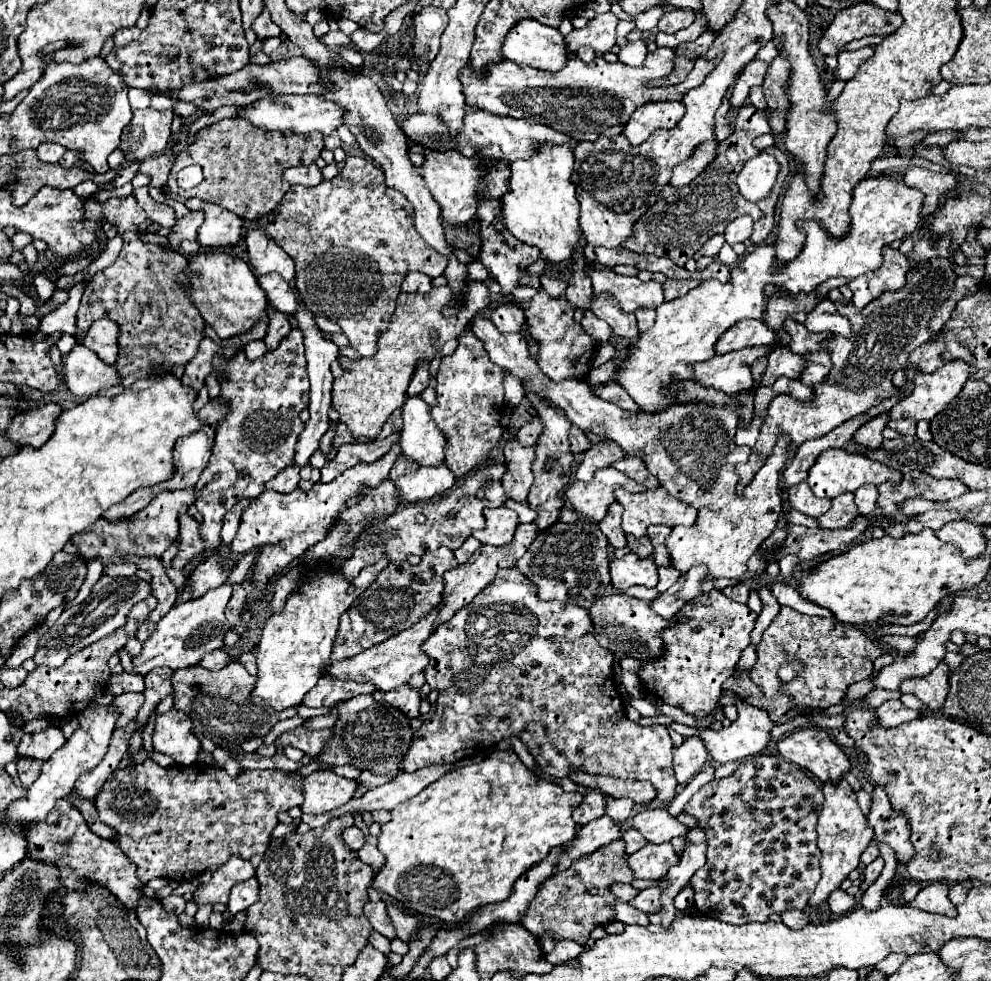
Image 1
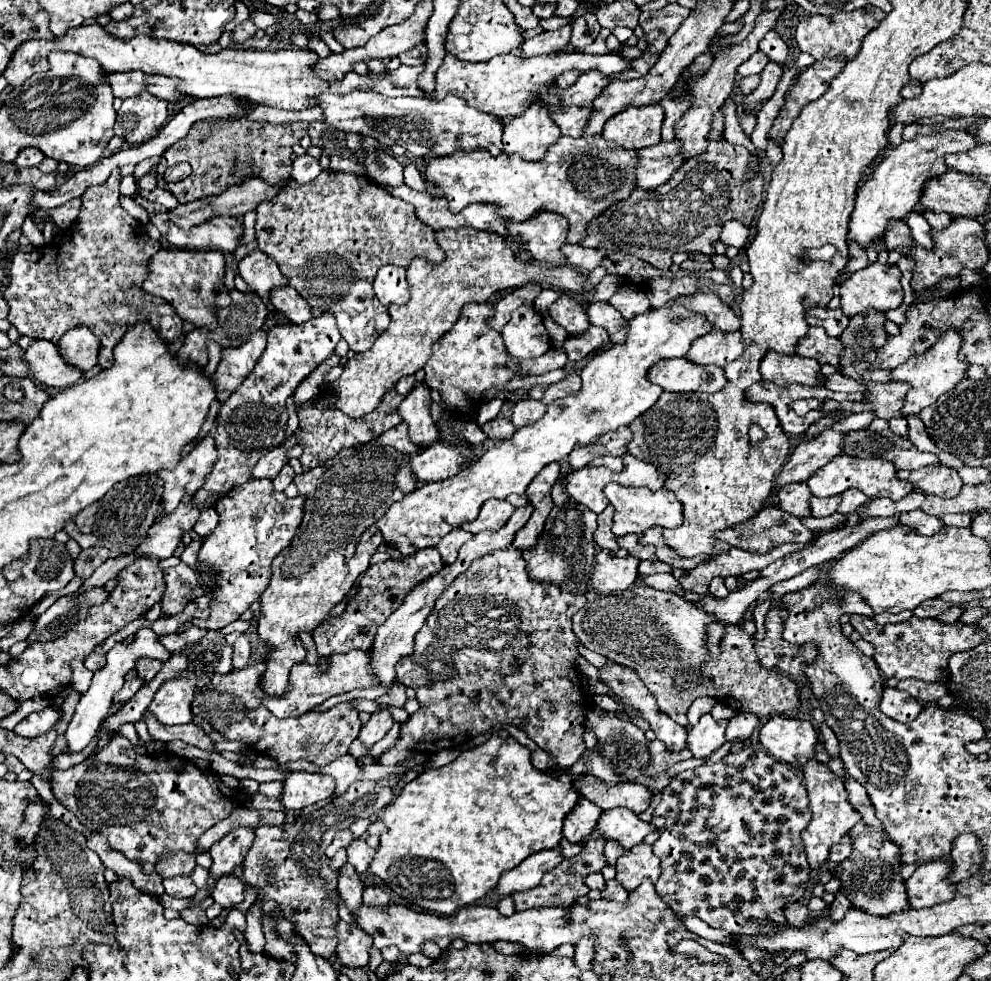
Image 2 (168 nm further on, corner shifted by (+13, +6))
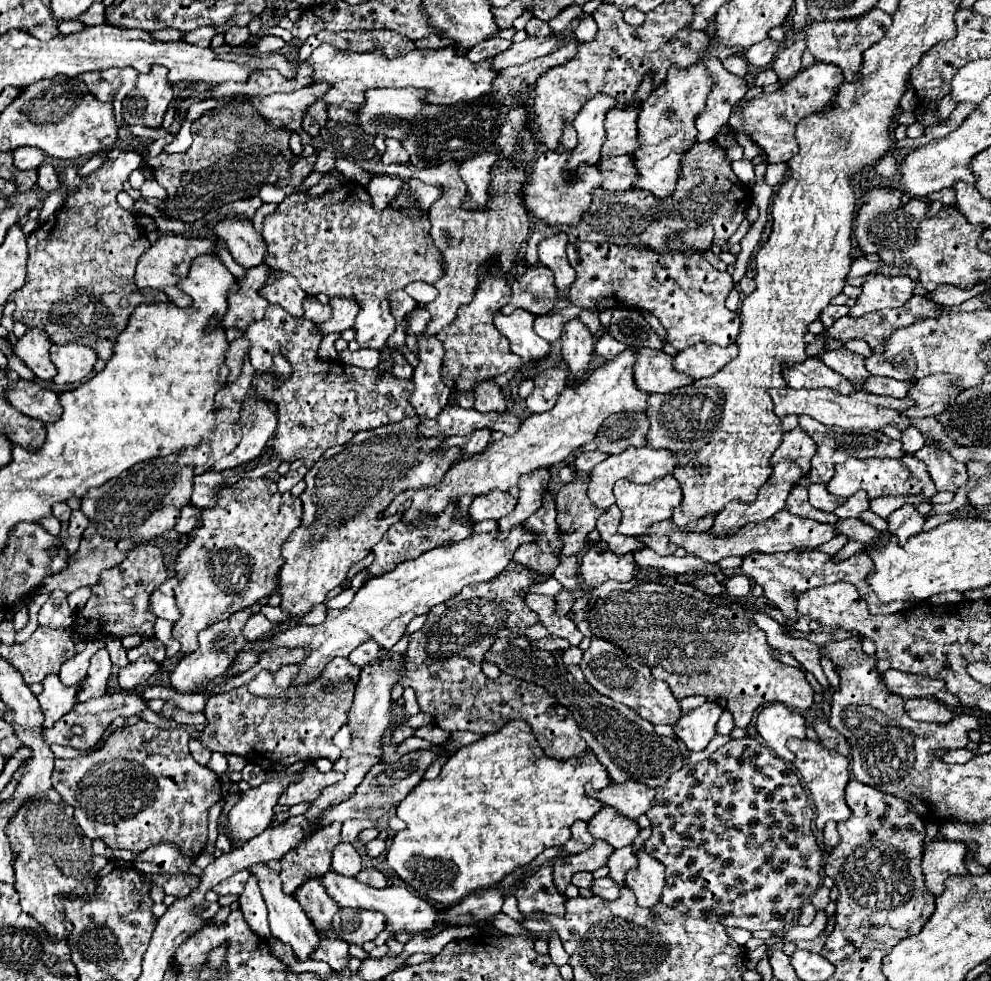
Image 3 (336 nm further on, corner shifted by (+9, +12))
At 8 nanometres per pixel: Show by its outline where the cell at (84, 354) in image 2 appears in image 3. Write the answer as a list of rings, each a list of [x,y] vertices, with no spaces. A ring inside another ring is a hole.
[[[66,343],[66,345],[52,345],[50,359],[58,371],[52,381],[56,385],[66,385],[88,377],[92,373],[98,355],[86,345]]]

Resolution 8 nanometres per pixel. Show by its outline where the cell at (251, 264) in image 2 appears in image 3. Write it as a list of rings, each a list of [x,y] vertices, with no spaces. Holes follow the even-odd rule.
[[[278,273],[278,281],[268,283],[260,289],[260,295],[268,299],[274,305],[280,305],[284,311],[288,311],[292,317],[302,317],[302,301],[306,299],[306,293],[300,289],[298,281],[294,277],[288,277],[288,273]]]

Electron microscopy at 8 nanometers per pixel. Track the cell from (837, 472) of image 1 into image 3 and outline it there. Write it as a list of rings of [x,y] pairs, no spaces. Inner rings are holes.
[[[904,455],[900,459],[846,459],[846,463],[836,467],[834,477],[828,481],[828,489],[836,497],[848,499],[856,491],[864,489],[870,499],[884,497],[884,495],[924,495],[926,499],[932,499],[938,491],[934,487],[934,481],[930,479],[926,465],[918,461],[914,455]]]

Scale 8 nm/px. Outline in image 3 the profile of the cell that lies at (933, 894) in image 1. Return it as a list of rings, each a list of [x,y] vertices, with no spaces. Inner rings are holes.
[[[934,839],[924,847],[922,857],[922,873],[926,877],[926,889],[932,895],[940,895],[944,889],[944,881],[950,875],[966,873],[964,855],[968,847],[962,841]]]

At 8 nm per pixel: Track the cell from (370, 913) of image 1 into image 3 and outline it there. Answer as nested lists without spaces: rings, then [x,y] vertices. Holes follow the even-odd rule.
[[[338,843],[332,851],[332,869],[346,877],[356,877],[360,867],[360,855],[352,843]]]

